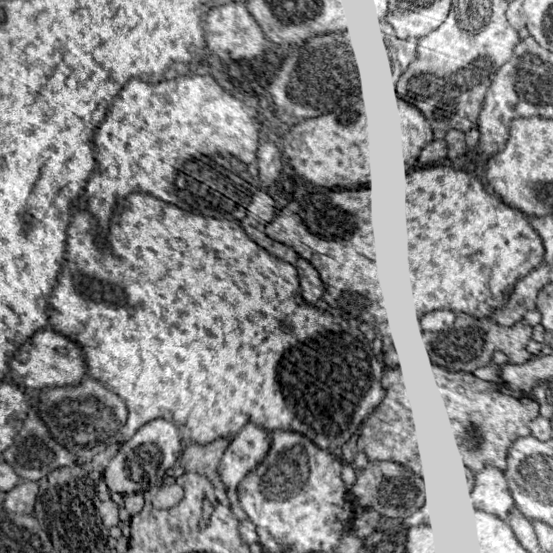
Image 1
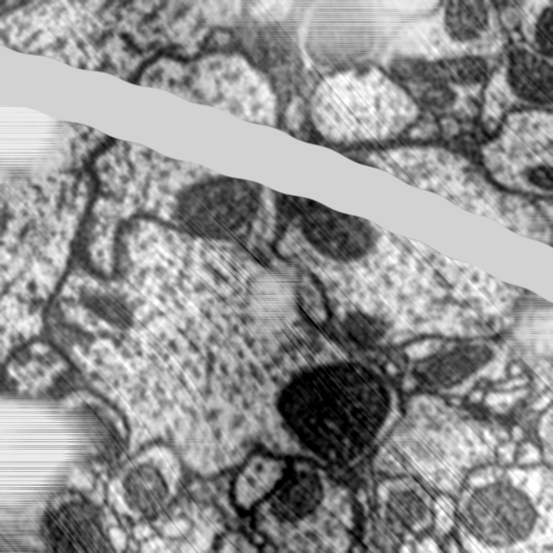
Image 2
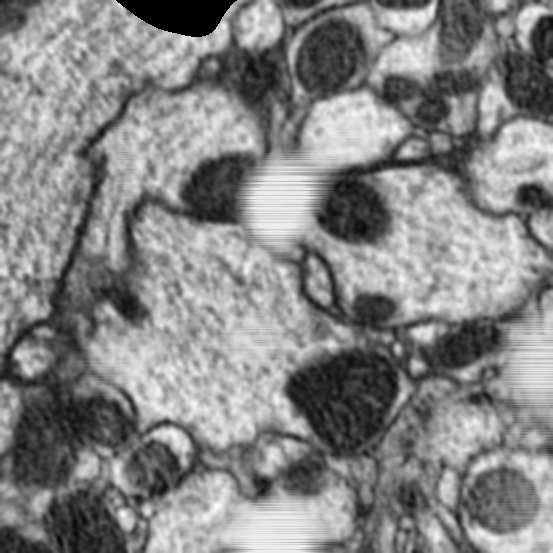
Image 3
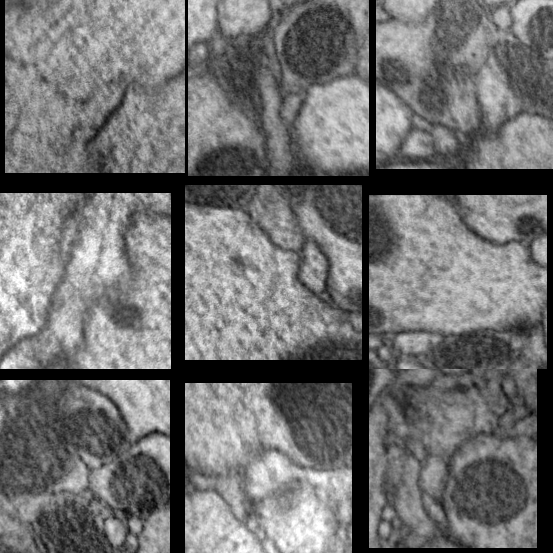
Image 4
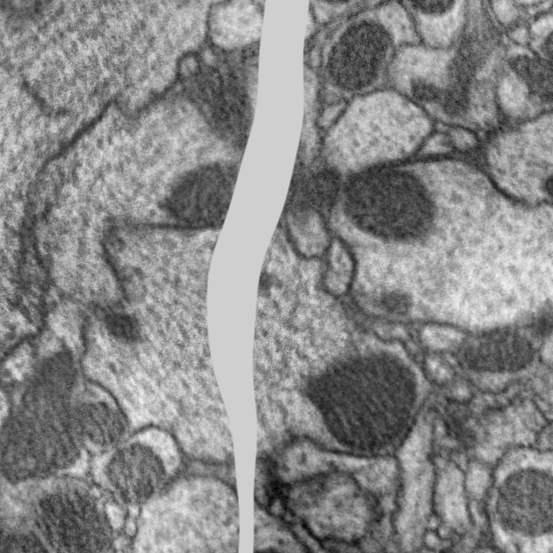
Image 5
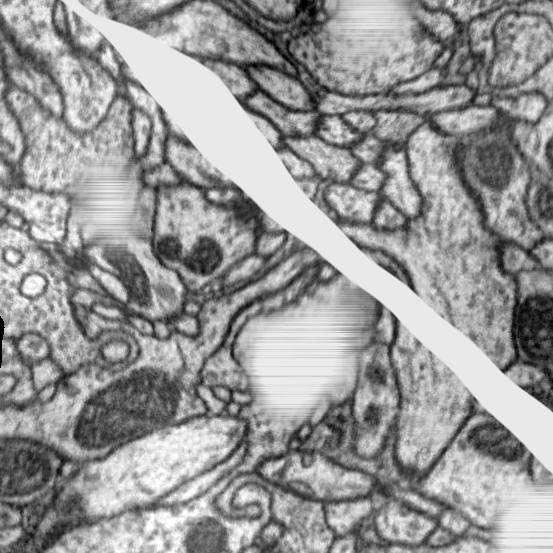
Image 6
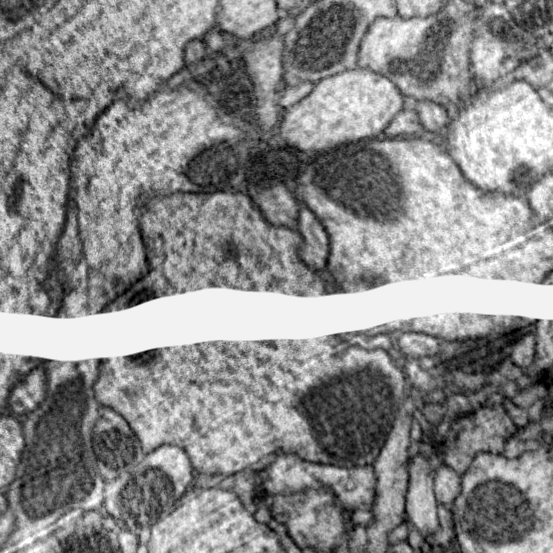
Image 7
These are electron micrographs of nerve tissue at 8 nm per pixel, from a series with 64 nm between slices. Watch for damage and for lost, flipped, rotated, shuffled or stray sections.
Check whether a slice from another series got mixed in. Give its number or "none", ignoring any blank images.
6

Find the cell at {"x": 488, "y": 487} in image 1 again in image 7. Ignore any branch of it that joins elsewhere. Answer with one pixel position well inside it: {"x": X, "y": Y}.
{"x": 447, "y": 482}

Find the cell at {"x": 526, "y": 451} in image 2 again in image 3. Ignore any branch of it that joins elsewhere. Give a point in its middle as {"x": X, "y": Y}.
{"x": 538, "y": 437}

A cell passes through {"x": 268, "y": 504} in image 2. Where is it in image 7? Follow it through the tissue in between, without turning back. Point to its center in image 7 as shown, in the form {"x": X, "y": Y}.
{"x": 314, "y": 522}

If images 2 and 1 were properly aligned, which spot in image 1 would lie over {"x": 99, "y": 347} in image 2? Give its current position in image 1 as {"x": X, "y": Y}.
{"x": 104, "y": 338}

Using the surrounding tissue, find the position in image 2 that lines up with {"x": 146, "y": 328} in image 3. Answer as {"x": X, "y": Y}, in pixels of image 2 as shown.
{"x": 142, "y": 338}

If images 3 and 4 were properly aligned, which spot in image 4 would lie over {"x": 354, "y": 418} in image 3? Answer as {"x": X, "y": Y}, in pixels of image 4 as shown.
{"x": 330, "y": 426}

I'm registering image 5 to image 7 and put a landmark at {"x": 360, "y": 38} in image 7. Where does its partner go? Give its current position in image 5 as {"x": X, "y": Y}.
{"x": 387, "y": 61}

